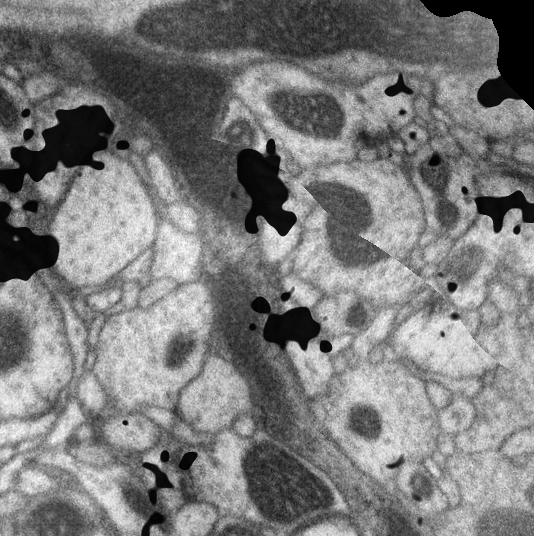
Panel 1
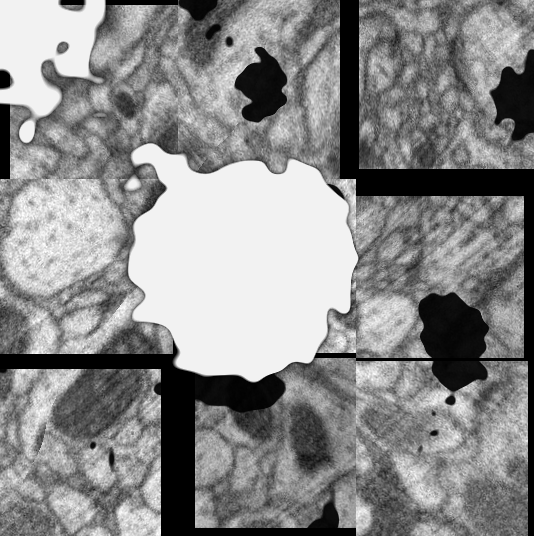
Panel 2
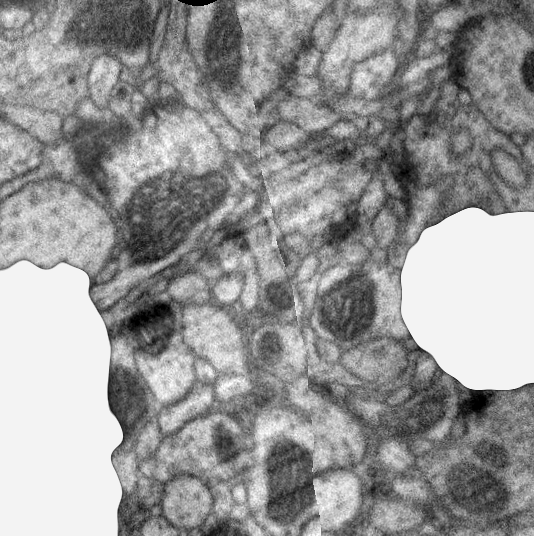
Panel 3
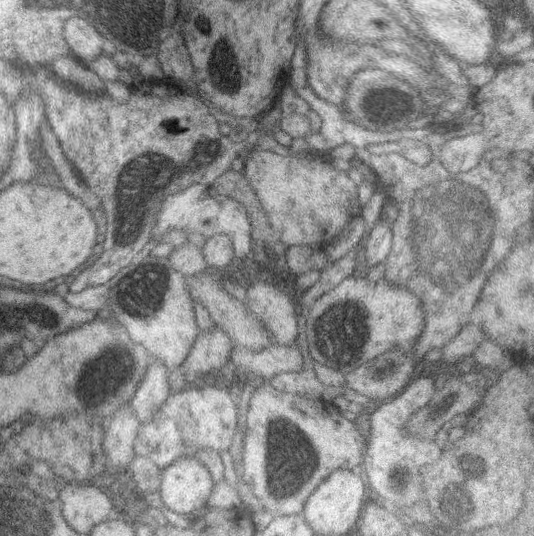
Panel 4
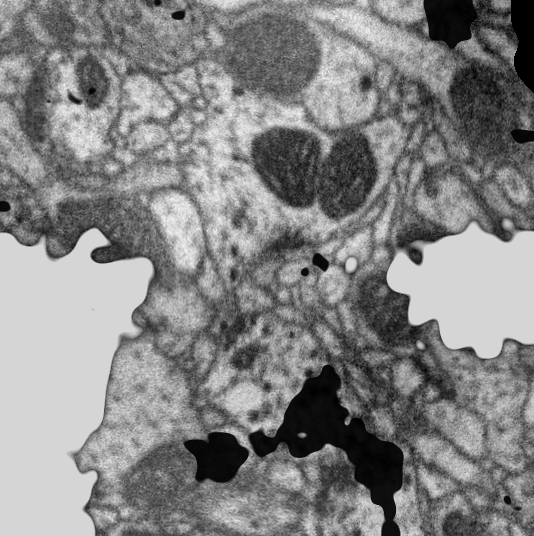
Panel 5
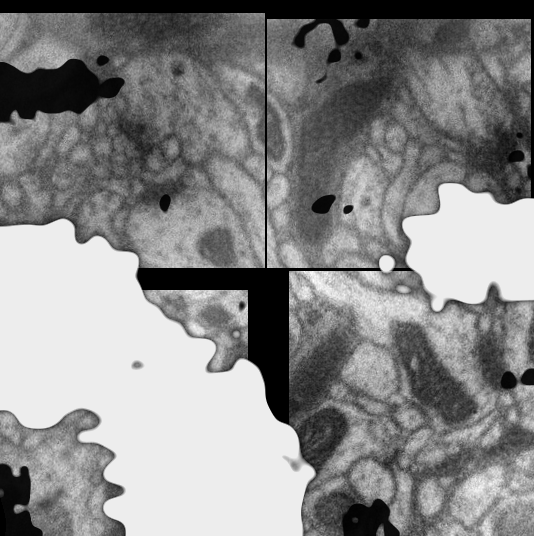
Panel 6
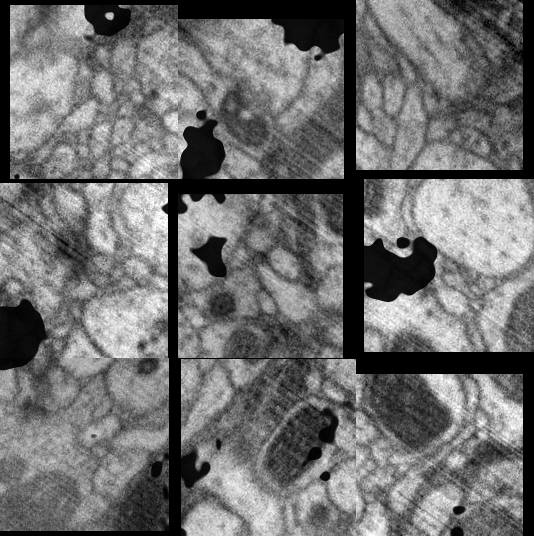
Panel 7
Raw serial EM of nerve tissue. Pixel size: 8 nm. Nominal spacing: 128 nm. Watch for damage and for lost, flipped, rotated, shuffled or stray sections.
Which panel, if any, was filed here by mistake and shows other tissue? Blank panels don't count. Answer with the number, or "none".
5

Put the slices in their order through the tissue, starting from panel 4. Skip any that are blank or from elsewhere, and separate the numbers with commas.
4, 3, 2, 7, 6, 1

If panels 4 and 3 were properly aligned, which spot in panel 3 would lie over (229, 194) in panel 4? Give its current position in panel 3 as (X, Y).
(242, 232)

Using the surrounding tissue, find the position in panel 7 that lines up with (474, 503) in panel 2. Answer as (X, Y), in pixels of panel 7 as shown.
(71, 501)

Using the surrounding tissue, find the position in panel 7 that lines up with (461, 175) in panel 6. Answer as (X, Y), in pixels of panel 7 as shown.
(453, 157)

